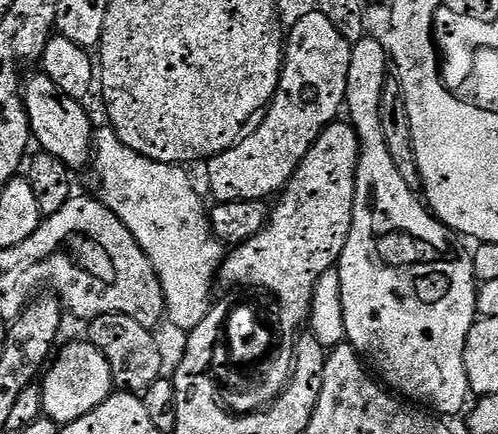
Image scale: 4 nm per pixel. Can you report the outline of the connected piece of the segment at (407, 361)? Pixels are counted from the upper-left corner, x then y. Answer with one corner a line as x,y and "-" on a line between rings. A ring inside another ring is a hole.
365,36
360,42
352,45
351,55
349,56
349,80
347,81
345,118
346,121
351,123
352,128
355,129
355,138
359,141
359,159
357,160
357,172
355,173
353,228
349,228
349,240
345,240
345,252
341,252
337,267
339,279
341,280
341,308
345,312
346,341
358,352
364,363
378,375
382,385
390,388
396,395
402,396
408,403
418,404
420,407
426,408
428,411
434,412
439,416
459,413
462,415
469,406
467,398
470,399
472,397
469,376
465,372
465,340
469,336
471,326
477,321
477,281
474,274
474,264
472,262
472,255
467,250
466,252
458,250
451,243
453,232
444,222
439,221
431,213
430,209
424,205
420,195
416,193
413,187
405,184
405,180
401,180
401,172
397,172
397,164
393,164
393,160
389,157
389,147
386,146
385,136
381,132
381,92
385,88
385,80
388,76
389,50
384,43
382,46
381,43
374,42
371,36

